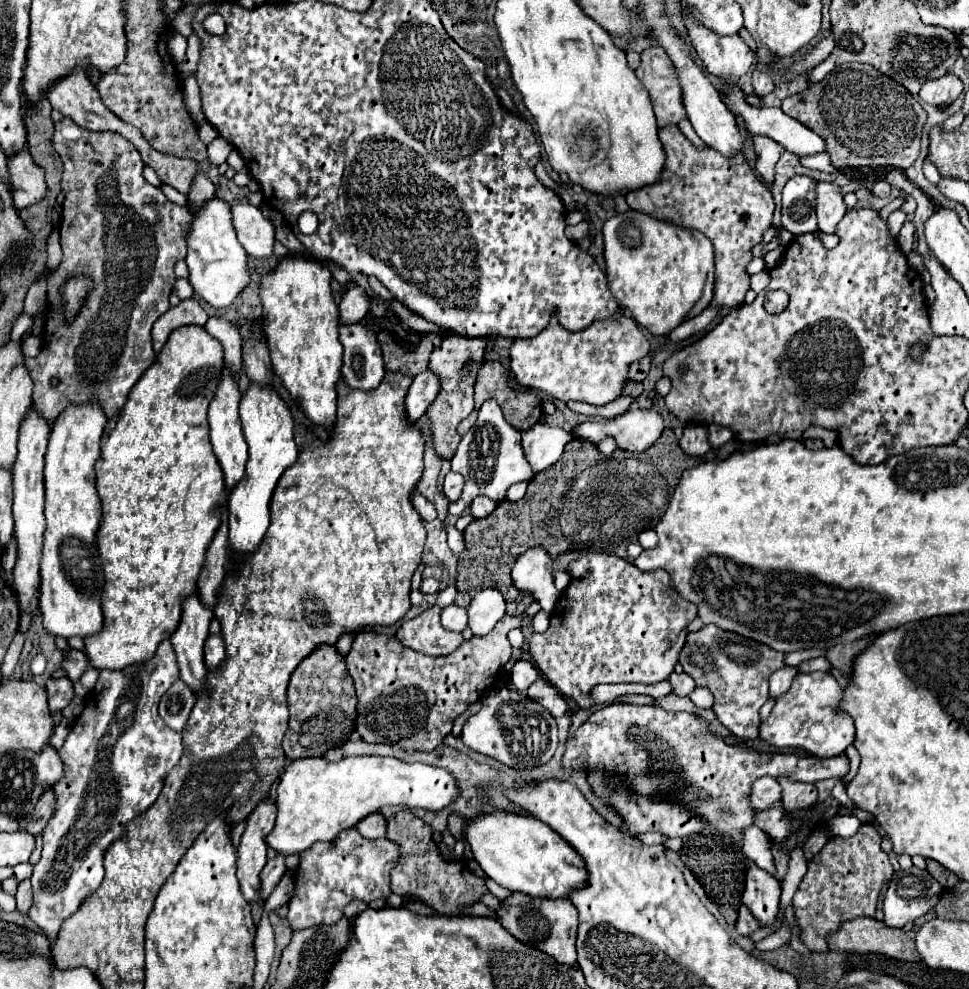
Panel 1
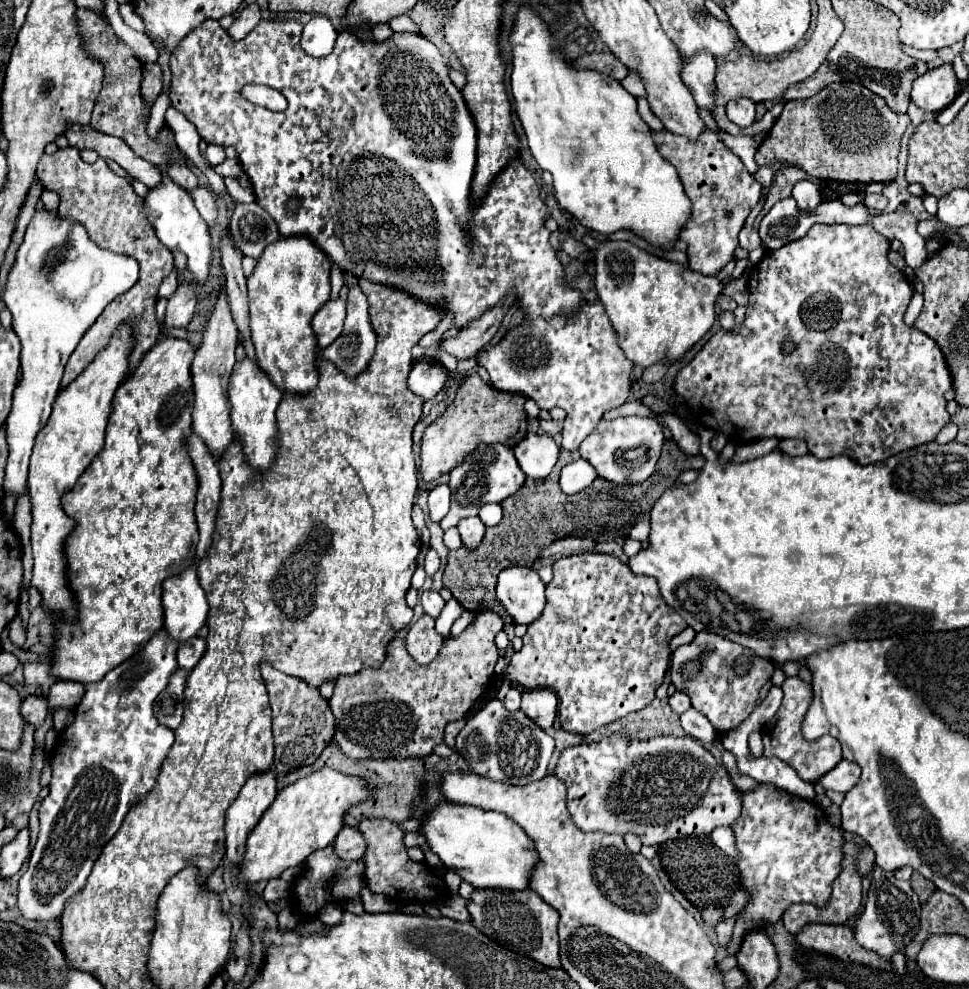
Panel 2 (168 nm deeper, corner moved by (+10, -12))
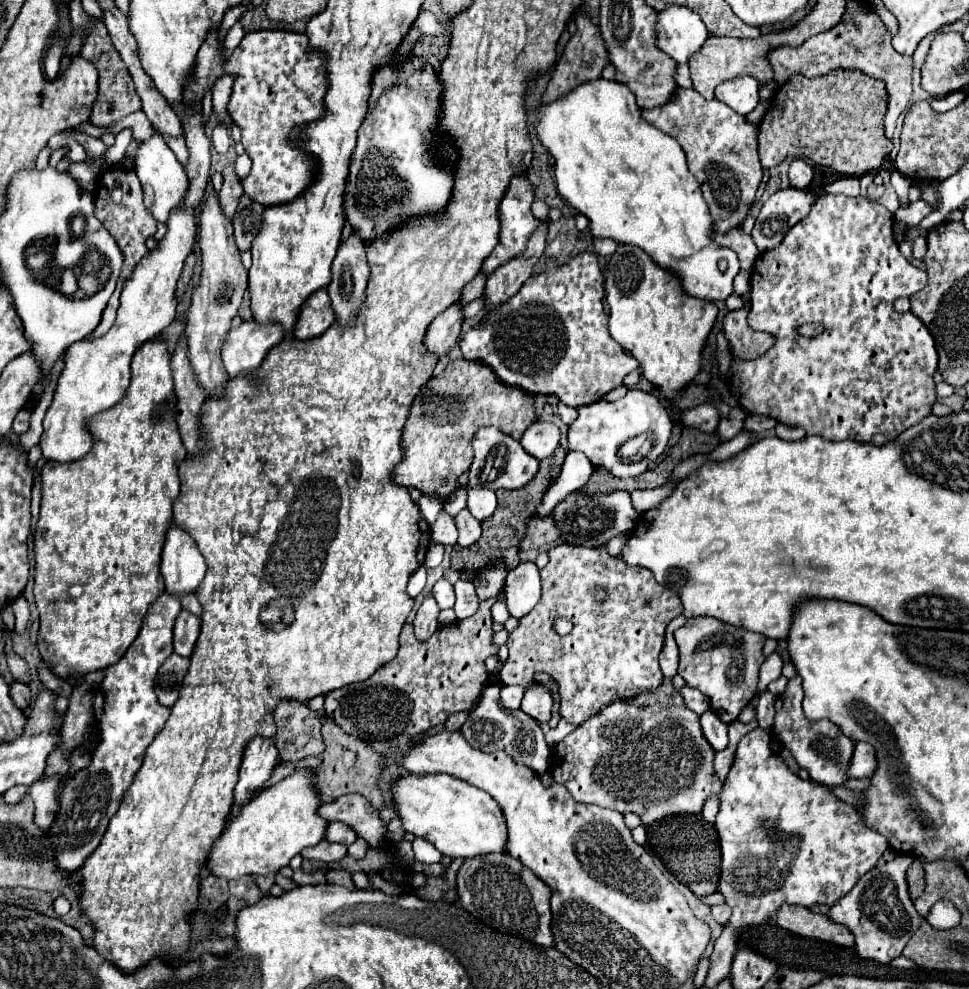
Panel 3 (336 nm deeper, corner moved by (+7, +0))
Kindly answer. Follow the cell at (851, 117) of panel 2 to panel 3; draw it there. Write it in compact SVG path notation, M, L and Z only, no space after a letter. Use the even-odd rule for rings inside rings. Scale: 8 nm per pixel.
M834 70L820 78L792 76L782 88L764 120L758 126L758 154L762 168L774 168L788 156L808 158L818 166L830 166L840 174L862 176L878 170L892 152L892 140L884 134L884 116L888 110L888 92L880 80L866 76L860 70Z

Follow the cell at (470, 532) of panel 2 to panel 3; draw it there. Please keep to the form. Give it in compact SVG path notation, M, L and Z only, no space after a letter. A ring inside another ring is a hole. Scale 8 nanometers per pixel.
M464 508L456 518L454 518L456 526L458 526L458 544L460 546L472 546L478 542L478 538L482 536L482 526L480 526L480 520L476 520L468 508Z

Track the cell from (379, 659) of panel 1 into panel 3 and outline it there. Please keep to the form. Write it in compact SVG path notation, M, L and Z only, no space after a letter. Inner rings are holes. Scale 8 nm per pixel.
M500 594L482 600L474 616L456 620L450 626L440 626L428 642L416 640L414 626L406 622L400 632L398 656L380 666L368 680L328 692L324 702L326 716L350 736L380 742L402 738L402 734L424 734L428 728L444 724L450 714L472 710L488 682L484 660L498 652L492 638L490 610L500 600Z

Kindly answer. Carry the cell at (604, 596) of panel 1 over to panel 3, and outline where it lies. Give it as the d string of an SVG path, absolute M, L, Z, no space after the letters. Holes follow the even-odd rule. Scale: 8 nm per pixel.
M560 544L550 548L548 556L550 562L540 570L542 598L530 614L520 618L518 628L510 632L506 642L510 656L500 670L500 680L504 684L522 684L524 688L528 688L534 682L534 674L546 672L558 682L562 718L578 726L616 700L630 700L638 694L652 692L662 684L664 676L658 666L658 654L664 646L664 630L670 620L682 614L684 608L678 594L658 584L648 568L628 566L622 556L610 556L606 546L586 548ZM596 588L602 588L606 592L604 602L596 600ZM556 618L568 618L574 624L572 632L560 636L554 630Z

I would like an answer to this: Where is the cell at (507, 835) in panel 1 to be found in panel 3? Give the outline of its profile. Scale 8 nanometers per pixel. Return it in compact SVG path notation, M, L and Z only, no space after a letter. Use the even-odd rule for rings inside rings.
M404 774L394 786L394 800L404 830L432 842L448 858L476 858L506 852L508 828L502 808L490 794L470 786L468 782L448 774Z

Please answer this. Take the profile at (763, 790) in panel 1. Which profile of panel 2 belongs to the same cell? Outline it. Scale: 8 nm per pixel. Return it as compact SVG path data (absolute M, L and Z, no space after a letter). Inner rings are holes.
M615 732L611 736L601 738L599 742L587 742L587 744L579 744L579 746L571 746L571 748L563 750L561 758L557 762L557 768L555 768L555 776L559 780L563 780L563 784L567 784L567 808L569 808L569 812L573 816L575 826L579 826L585 832L601 830L601 832L607 832L607 834L615 832L615 834L621 834L621 836L627 834L627 832L633 832L633 834L637 834L641 838L641 842L645 846L657 846L657 844L663 844L667 840L675 840L677 836L709 834L717 826L731 826L739 818L739 814L741 814L741 794L731 784L725 768L721 764L717 764L713 754L701 742L697 742L691 736L655 736L651 740L637 740L637 738L631 740L631 738L621 736L619 732Z

